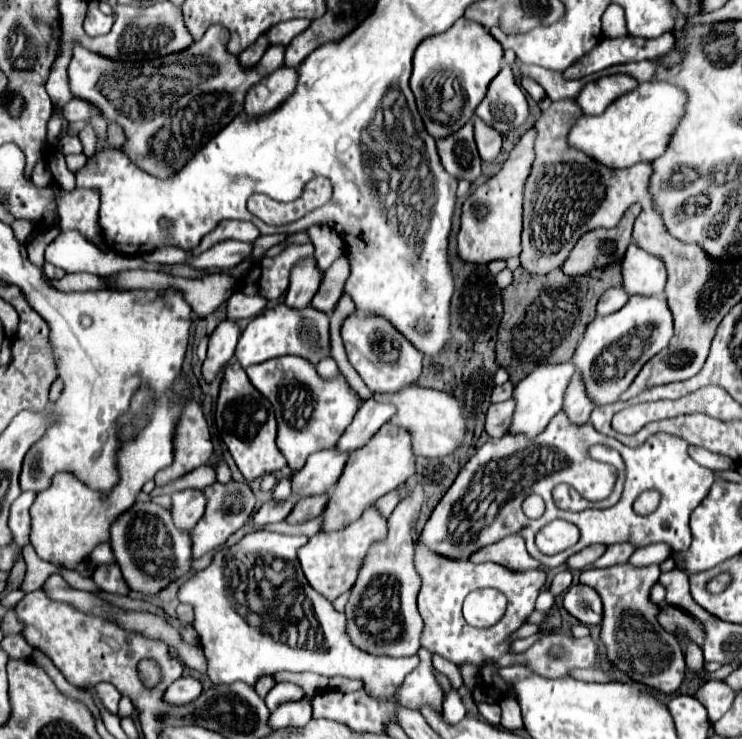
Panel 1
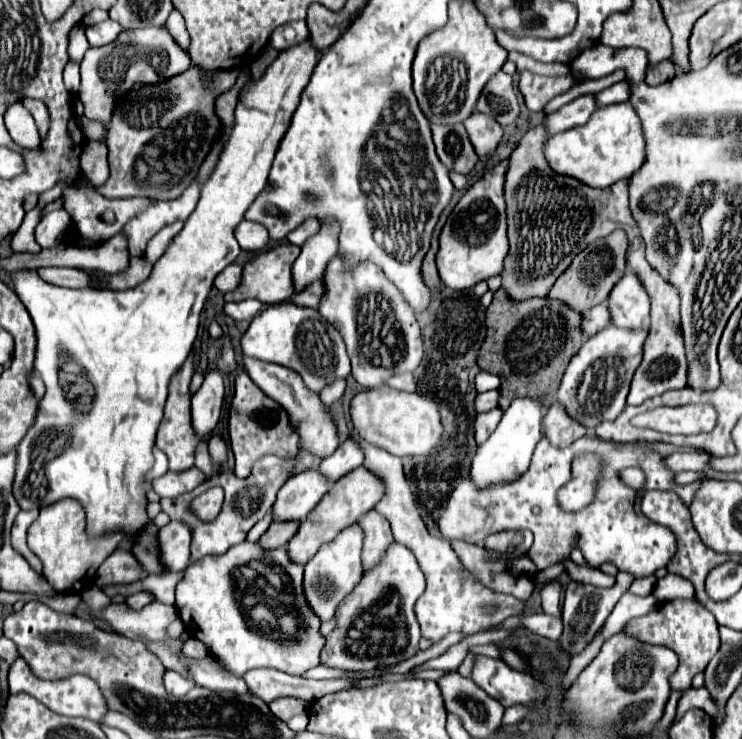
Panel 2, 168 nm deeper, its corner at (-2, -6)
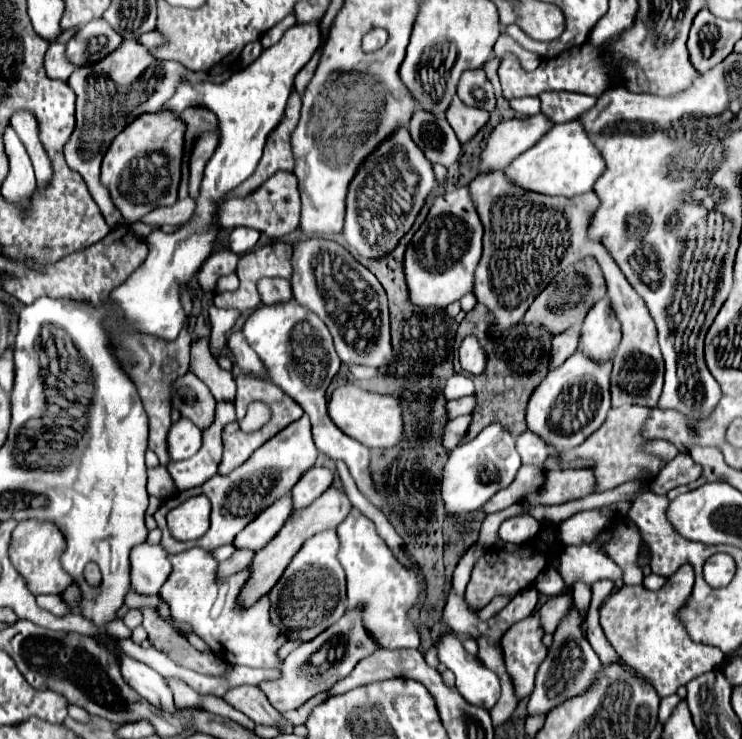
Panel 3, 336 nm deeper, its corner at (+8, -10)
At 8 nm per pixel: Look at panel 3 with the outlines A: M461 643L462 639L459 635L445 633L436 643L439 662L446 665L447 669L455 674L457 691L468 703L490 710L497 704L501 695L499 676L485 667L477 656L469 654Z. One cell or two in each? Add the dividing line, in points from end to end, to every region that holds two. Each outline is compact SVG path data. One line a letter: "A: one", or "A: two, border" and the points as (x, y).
A: one

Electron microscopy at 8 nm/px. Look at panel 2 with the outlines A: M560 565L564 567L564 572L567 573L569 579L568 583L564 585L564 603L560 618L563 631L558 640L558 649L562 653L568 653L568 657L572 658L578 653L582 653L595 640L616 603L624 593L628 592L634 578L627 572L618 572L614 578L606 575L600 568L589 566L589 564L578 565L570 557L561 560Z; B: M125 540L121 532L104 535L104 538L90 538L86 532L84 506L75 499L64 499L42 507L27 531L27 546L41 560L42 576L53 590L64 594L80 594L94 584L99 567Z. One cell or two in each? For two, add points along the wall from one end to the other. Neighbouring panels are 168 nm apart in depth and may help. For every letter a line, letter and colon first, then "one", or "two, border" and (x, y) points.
A: two, border (616, 578), (614, 583), (607, 587), (569, 579)
B: one

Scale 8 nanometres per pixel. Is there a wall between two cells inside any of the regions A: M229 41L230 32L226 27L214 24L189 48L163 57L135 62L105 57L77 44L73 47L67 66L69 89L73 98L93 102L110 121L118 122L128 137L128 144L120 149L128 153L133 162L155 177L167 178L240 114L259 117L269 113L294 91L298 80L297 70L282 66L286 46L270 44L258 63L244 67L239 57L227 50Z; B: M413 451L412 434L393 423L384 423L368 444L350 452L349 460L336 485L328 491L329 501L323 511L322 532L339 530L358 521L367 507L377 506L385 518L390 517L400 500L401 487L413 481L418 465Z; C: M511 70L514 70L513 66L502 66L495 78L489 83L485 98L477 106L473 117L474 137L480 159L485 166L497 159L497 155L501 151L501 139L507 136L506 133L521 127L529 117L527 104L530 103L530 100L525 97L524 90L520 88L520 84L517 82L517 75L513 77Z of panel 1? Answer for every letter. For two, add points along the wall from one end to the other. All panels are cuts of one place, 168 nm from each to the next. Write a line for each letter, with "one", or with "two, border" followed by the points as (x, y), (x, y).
A: two, border (282, 67), (277, 68), (259, 80), (246, 93), (243, 106), (244, 113)
B: two, border (400, 489), (397, 487), (393, 488), (381, 496), (374, 504)
C: two, border (475, 116), (478, 116), (503, 136)

